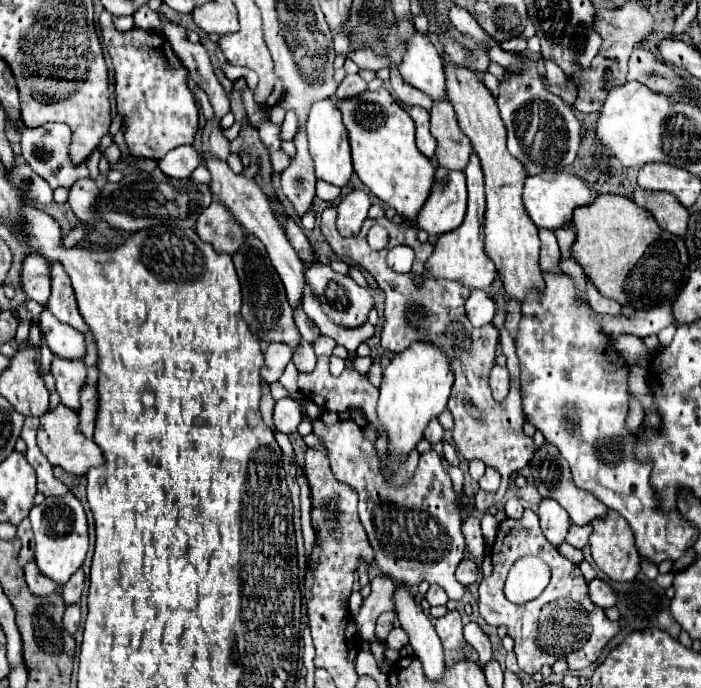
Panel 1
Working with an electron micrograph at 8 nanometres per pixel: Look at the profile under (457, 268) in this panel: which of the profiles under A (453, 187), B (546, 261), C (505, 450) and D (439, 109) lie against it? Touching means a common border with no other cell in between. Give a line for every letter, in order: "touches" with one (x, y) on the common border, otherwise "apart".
A: touches (466, 206)
B: apart
C: touches (450, 280)
D: touches (468, 160)

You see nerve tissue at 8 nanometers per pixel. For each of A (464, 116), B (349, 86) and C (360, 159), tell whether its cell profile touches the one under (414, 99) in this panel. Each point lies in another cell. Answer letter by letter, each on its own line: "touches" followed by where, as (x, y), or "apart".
A: apart
B: apart
C: touches (397, 98)

